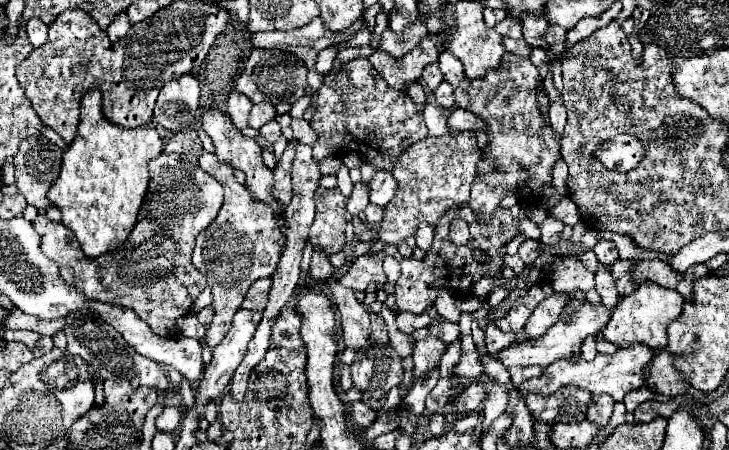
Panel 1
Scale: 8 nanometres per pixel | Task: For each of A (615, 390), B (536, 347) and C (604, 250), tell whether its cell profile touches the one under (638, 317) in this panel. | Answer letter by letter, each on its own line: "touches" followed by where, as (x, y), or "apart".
A: touches (639, 342)
B: touches (608, 321)
C: apart

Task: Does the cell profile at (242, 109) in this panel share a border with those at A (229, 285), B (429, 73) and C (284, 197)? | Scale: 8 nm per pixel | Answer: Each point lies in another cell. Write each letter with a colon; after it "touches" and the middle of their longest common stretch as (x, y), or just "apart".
A: apart
B: apart
C: apart

